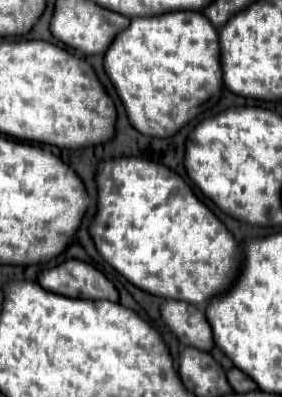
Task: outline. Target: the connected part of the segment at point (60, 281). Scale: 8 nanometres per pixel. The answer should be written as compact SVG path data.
M67 260L55 268L39 274L39 284L45 290L63 294L67 298L83 300L111 300L119 302L119 292L97 268L81 260Z

